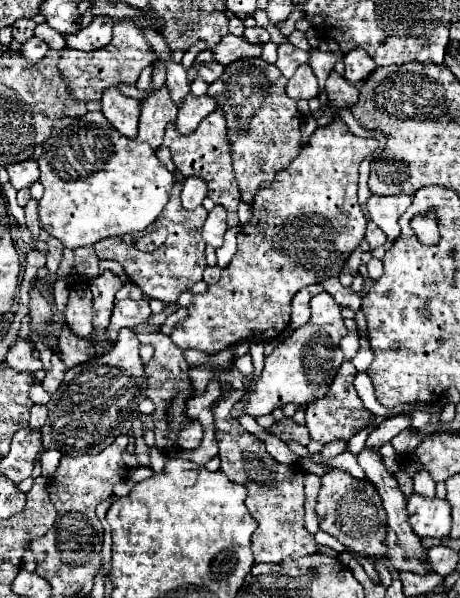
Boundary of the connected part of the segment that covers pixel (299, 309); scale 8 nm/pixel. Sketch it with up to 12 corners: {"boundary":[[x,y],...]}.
{"boundary":[[320,285],[304,287],[292,301],[292,329],[310,319],[308,303],[320,291]]}

